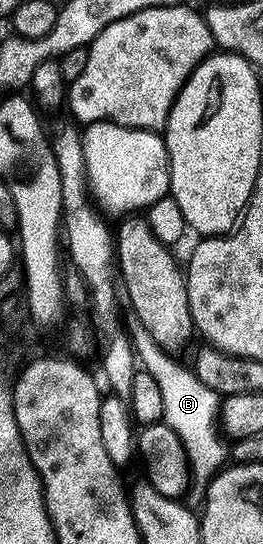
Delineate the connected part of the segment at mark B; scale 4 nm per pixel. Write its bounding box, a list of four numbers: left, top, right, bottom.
[128,323,230,517]

